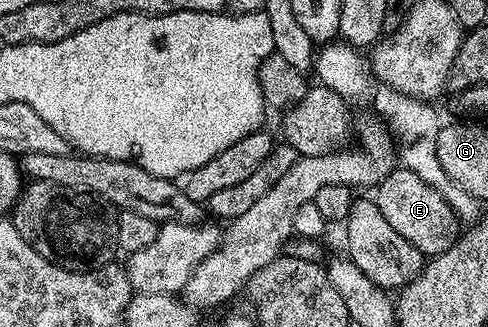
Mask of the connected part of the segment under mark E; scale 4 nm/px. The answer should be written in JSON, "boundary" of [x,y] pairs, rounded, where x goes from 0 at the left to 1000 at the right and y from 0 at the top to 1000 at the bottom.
{"boundary":[[[814,511],[799,535],[791,535],[791,547],[783,547],[783,560],[768,569],[766,612],[791,682],[799,682],[799,694],[807,694],[807,706],[816,706],[816,719],[824,719],[824,731],[832,731],[832,743],[840,743],[857,771],[867,774],[871,789],[895,786],[906,768],[920,761],[947,709],[947,679],[934,667],[922,621],[914,621],[914,609],[906,609],[906,596],[898,596],[898,584],[881,572],[881,560],[857,547],[857,535],[848,535],[848,523],[838,517]]]}

